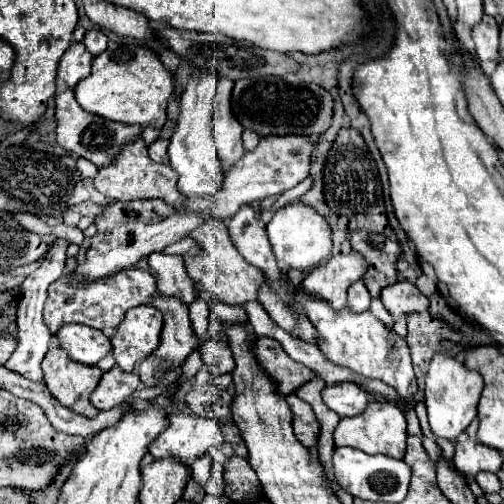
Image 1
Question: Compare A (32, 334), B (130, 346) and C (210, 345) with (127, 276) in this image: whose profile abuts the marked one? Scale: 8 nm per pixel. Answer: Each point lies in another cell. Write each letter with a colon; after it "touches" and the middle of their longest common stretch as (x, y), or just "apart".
A: touches (44, 305)
B: touches (132, 308)
C: apart

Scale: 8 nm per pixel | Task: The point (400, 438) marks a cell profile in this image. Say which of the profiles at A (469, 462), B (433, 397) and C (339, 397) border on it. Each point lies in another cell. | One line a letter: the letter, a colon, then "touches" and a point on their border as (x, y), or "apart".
A: apart
B: apart
C: touches (358, 413)

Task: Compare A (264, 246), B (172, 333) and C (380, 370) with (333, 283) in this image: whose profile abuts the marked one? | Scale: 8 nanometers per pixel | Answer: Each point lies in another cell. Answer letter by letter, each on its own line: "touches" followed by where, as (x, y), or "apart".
A: apart
B: apart
C: touches (329, 304)

